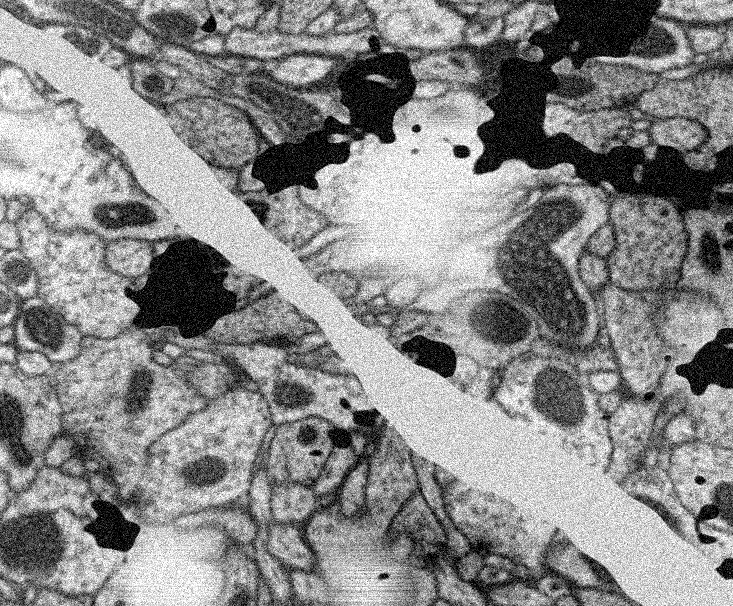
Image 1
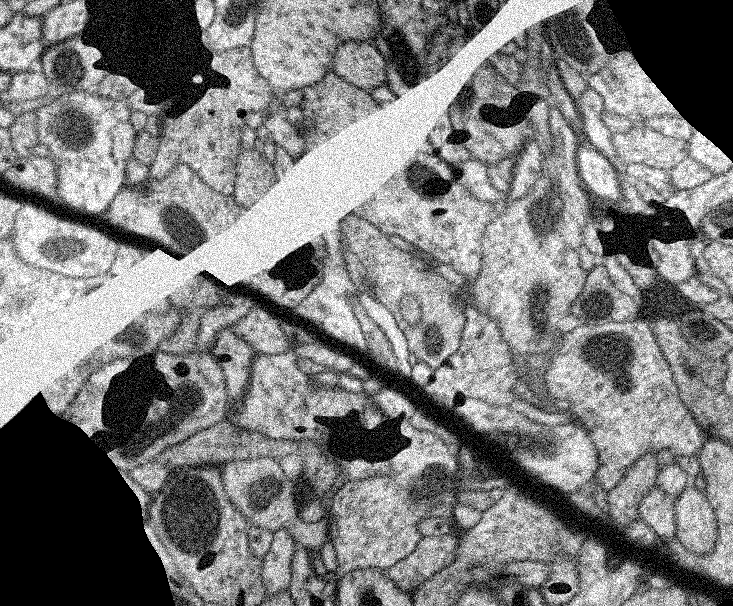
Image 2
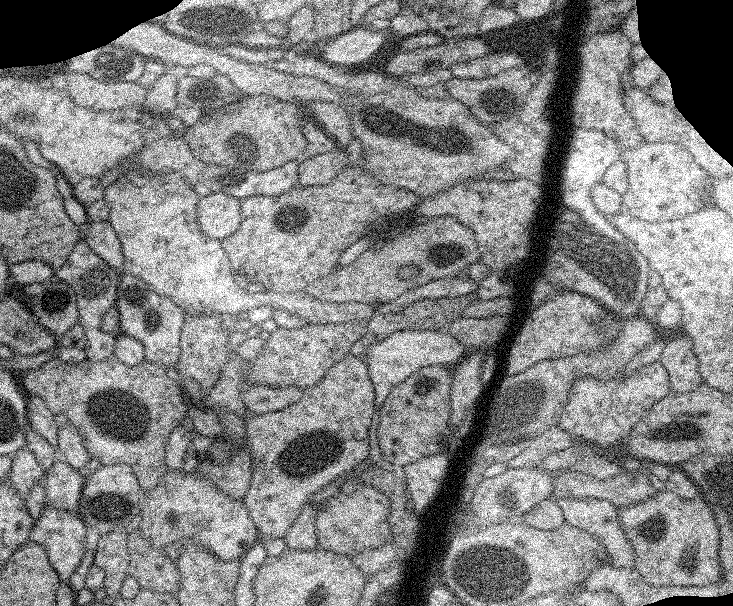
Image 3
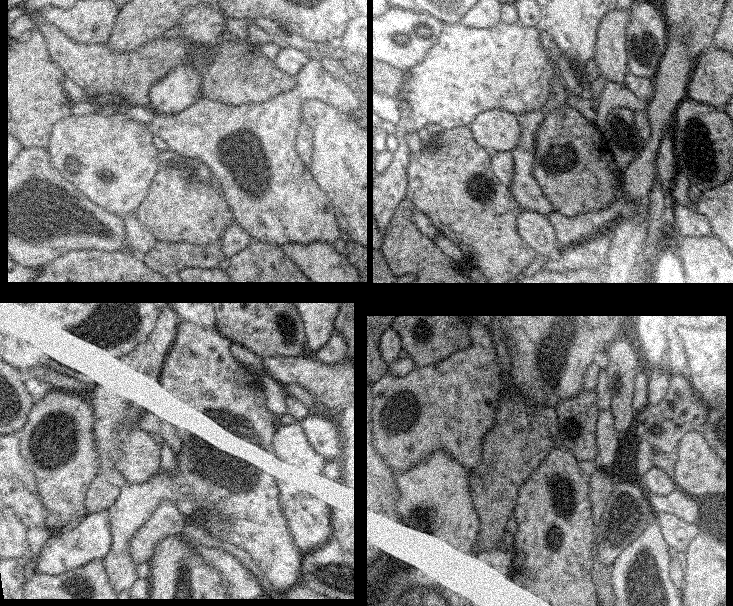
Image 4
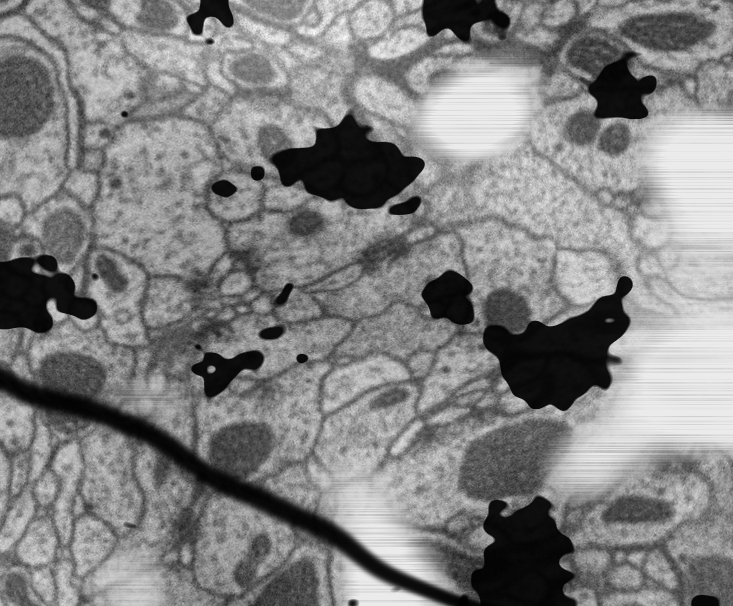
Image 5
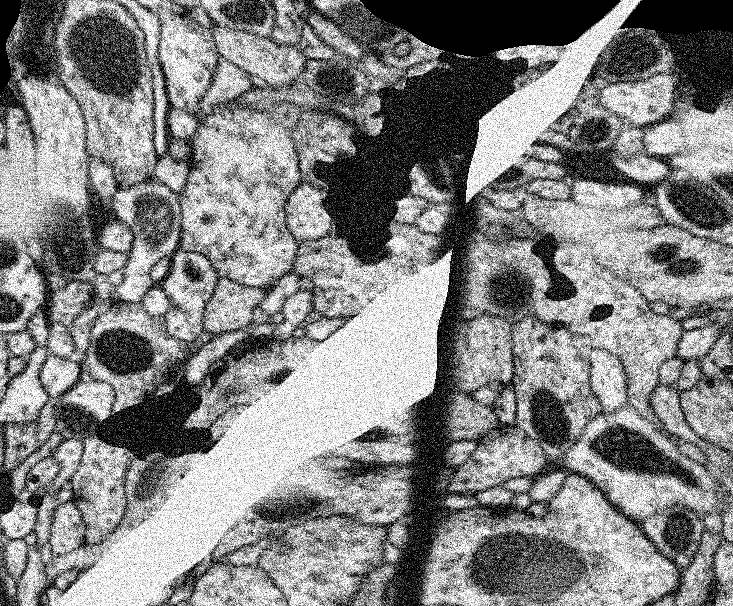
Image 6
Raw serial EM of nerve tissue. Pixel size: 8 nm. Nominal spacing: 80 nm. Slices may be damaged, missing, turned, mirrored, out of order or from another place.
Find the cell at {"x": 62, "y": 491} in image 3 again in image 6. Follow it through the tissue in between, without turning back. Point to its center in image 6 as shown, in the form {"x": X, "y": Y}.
{"x": 59, "y": 374}

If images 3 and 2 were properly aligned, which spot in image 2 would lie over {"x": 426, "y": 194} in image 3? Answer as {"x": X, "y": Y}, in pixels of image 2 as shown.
{"x": 486, "y": 292}

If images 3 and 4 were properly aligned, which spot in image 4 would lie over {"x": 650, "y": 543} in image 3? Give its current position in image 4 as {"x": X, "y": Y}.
{"x": 66, "y": 580}

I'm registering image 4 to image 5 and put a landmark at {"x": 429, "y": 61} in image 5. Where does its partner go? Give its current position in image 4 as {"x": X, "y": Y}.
{"x": 632, "y": 368}

